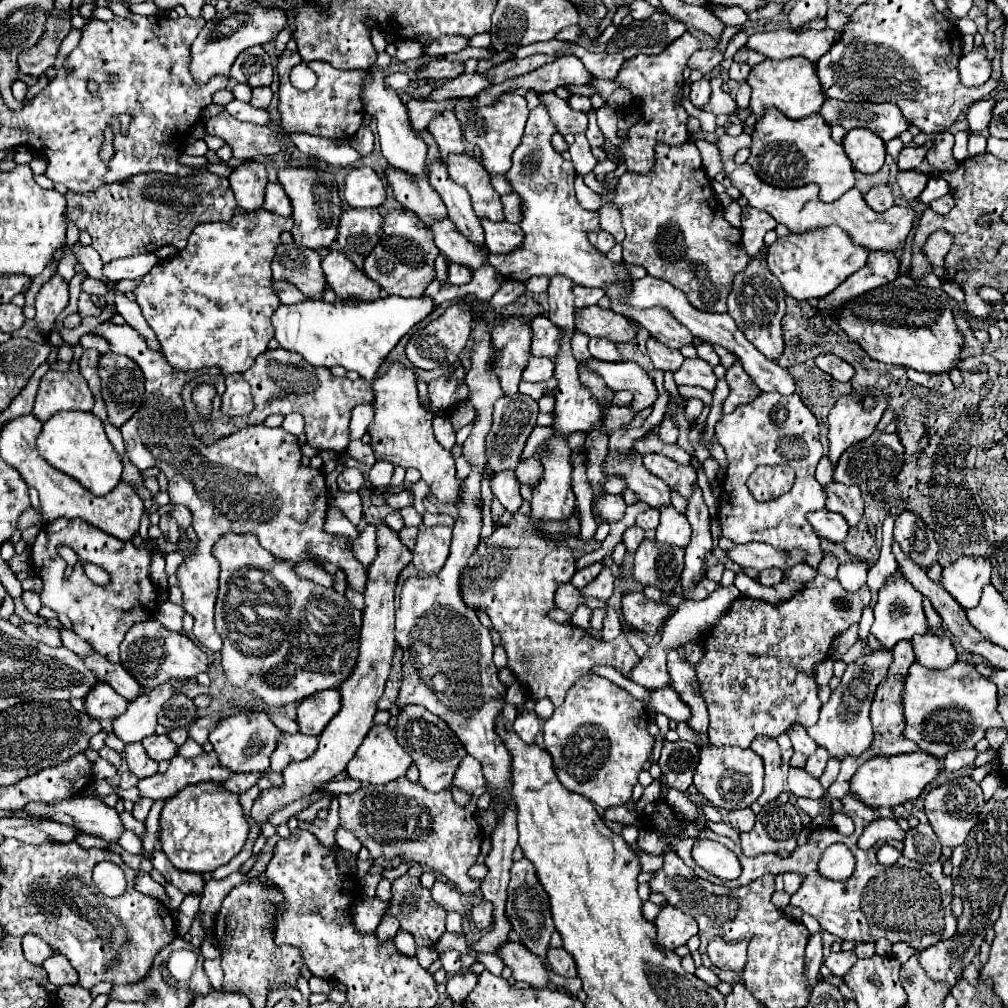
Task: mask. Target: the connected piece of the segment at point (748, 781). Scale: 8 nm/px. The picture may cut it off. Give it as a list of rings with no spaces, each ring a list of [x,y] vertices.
[[[704,745],[700,751],[700,763],[694,775],[694,787],[718,809],[744,809],[750,807],[762,793],[764,781],[764,765],[760,757],[752,749],[736,749],[736,747],[720,747]]]

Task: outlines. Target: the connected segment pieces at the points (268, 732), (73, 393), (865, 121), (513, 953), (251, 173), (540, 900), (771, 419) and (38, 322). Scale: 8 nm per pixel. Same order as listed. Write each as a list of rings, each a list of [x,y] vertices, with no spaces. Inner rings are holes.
[[[252,711],[252,713],[236,713],[232,717],[224,717],[218,721],[216,729],[210,733],[210,743],[218,753],[222,765],[232,769],[234,773],[250,773],[250,771],[266,771],[270,767],[270,755],[276,749],[276,741],[282,731],[272,723],[268,713]]]
[[[48,371],[40,379],[40,387],[34,401],[34,415],[40,421],[48,421],[48,417],[60,411],[92,411],[94,397],[88,389],[86,379],[74,371]]]
[[[826,99],[820,115],[828,121],[828,125],[842,125],[846,131],[854,127],[868,127],[882,141],[890,141],[908,129],[904,115],[892,103],[852,103]]]
[[[512,941],[506,943],[500,949],[500,959],[504,961],[504,965],[508,965],[512,969],[516,981],[524,981],[538,989],[544,989],[550,985],[548,967],[544,967],[540,957],[536,957],[534,953],[528,953],[528,949],[524,949],[524,945],[512,943]]]
[[[248,161],[234,169],[234,173],[228,177],[230,187],[236,195],[238,207],[242,211],[256,211],[264,203],[264,189],[268,183],[268,173],[262,163]]]
[[[520,859],[520,861],[512,863],[506,913],[510,917],[510,923],[512,923],[514,931],[522,937],[522,943],[530,951],[534,951],[536,955],[540,955],[542,959],[546,959],[548,943],[550,943],[550,937],[556,931],[556,927],[554,927],[554,921],[552,921],[552,913],[548,909],[548,895],[544,893],[544,887],[540,885],[540,881],[536,877],[534,865],[528,859]]]
[[[760,393],[752,403],[740,405],[734,413],[724,415],[718,421],[716,439],[728,455],[728,471],[722,481],[718,505],[722,537],[734,543],[770,543],[782,551],[800,547],[808,551],[806,563],[814,569],[818,567],[822,551],[818,537],[812,533],[812,525],[808,525],[806,519],[806,513],[824,509],[828,501],[828,497],[824,497],[824,487],[816,481],[816,465],[824,455],[818,435],[820,429],[816,417],[796,393],[788,397],[780,393]],[[758,465],[790,465],[796,473],[794,487],[776,501],[756,501],[746,487],[746,481]]]
[[[56,273],[36,295],[36,317],[26,321],[22,329],[14,331],[12,337],[30,337],[32,341],[46,341],[52,331],[56,317],[68,305],[68,287]]]

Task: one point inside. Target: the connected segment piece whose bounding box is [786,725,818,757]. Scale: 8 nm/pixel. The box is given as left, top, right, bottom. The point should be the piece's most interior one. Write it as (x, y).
(801, 741)

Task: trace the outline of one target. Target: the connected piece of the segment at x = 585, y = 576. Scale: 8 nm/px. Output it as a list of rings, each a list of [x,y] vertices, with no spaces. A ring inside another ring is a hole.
[[[594,563],[594,565],[586,567],[586,569],[580,569],[580,571],[576,571],[574,577],[572,577],[572,585],[574,585],[576,589],[582,589],[582,587],[586,587],[600,571],[602,571],[602,563]]]

